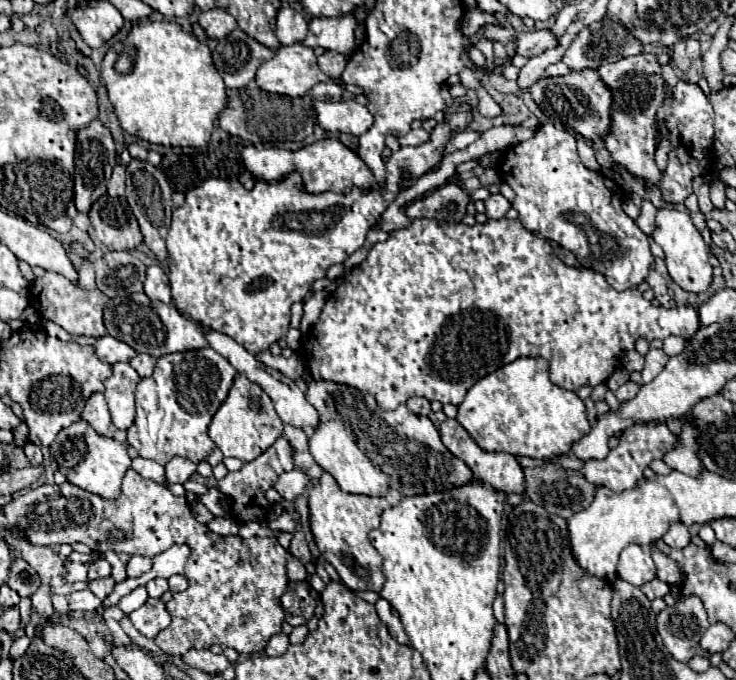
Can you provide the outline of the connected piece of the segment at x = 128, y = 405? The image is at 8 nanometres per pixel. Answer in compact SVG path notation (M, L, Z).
M115 363L113 375L105 381L105 399L117 429L129 429L135 419L135 387L141 377L129 363Z

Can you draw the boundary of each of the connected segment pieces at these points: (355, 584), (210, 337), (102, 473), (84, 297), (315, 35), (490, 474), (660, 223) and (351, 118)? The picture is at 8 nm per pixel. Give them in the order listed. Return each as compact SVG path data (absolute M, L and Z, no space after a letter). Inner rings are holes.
M323 473L323 477L313 485L309 493L309 511L311 511L311 531L315 543L323 555L339 573L341 581L353 591L381 591L385 575L381 573L381 555L373 549L369 541L369 531L377 529L381 523L381 513L389 507L399 505L401 493L389 489L387 497L369 497L343 493L337 481Z
M199 325L199 327L201 327L201 331L203 331L203 335L205 335L205 339L209 341L209 347L211 347L211 349L215 349L219 355L223 355L241 375L245 375L249 381L257 383L257 385L271 397L271 401L273 401L273 405L275 405L275 411L277 411L277 415L281 417L283 423L293 425L293 427L303 429L303 431L313 431L313 429L319 425L319 413L315 411L315 407L313 407L311 403L307 403L305 393L299 389L299 385L297 385L295 381L291 381L291 379L287 379L283 373L279 373L279 371L263 365L255 355L251 355L247 349L243 349L243 347L241 347L239 343L235 343L231 337L223 335L223 333L219 333L219 331L207 329L207 327L203 327L203 325Z
M77 421L75 425L63 429L59 437L51 445L51 455L57 461L59 471L67 477L69 483L95 493L103 499L117 499L121 493L121 479L125 471L131 467L131 459L127 455L127 445L97 435L85 421Z
M45 273L43 277L35 279L31 295L33 295L33 307L39 311L39 315L55 321L67 333L87 335L87 337L103 337L107 333L107 329L103 325L103 307L107 305L109 297L105 293L101 293L99 289L83 291L59 273Z
M345 15L345 17L335 17L335 19L311 19L309 21L309 31L307 37L301 41L307 47L325 47L331 51L337 51L341 55L351 55L355 51L355 31L357 23L353 15Z
M447 419L439 425L439 431L441 431L441 439L443 439L443 445L455 455L459 457L461 461L465 461L469 465L469 469L487 485L491 485L493 489L497 491L503 491L503 493L517 493L517 495L525 495L525 479L523 479L523 469L521 465L517 463L517 459L511 455L511 453L505 453L505 451L485 451L481 449L475 439L461 427L461 423L457 419Z
M675 207L659 209L653 239L665 253L665 265L667 265L669 277L681 289L685 289L689 293L697 293L697 295L709 289L709 285L713 281L713 267L709 265L709 249L707 249L701 233L695 229L687 211L681 211Z
M315 101L317 121L329 133L363 135L373 125L373 115L357 101Z

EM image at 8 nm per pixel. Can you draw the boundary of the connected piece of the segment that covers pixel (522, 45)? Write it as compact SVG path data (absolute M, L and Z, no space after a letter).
M535 29L529 33L523 33L517 37L517 53L525 57L535 57L547 49L555 49L557 37L553 35L551 29Z

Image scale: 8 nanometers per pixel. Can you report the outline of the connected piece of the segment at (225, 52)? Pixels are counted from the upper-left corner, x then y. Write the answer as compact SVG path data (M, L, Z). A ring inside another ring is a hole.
M235 29L217 43L213 51L213 63L229 89L241 89L255 79L259 65L269 61L273 55L273 49L259 45L247 33Z

